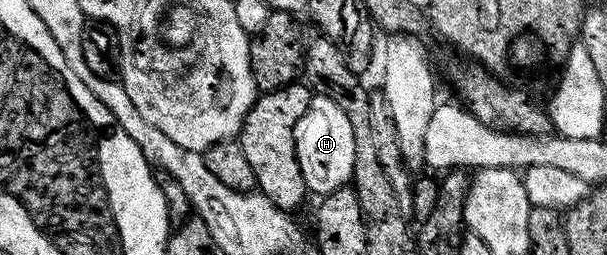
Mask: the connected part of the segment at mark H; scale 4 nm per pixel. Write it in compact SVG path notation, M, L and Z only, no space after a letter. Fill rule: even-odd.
M311 96L304 115L300 115L294 125L294 142L302 178L311 194L325 195L351 184L356 163L356 139L352 135L348 115L344 115L332 99Z

